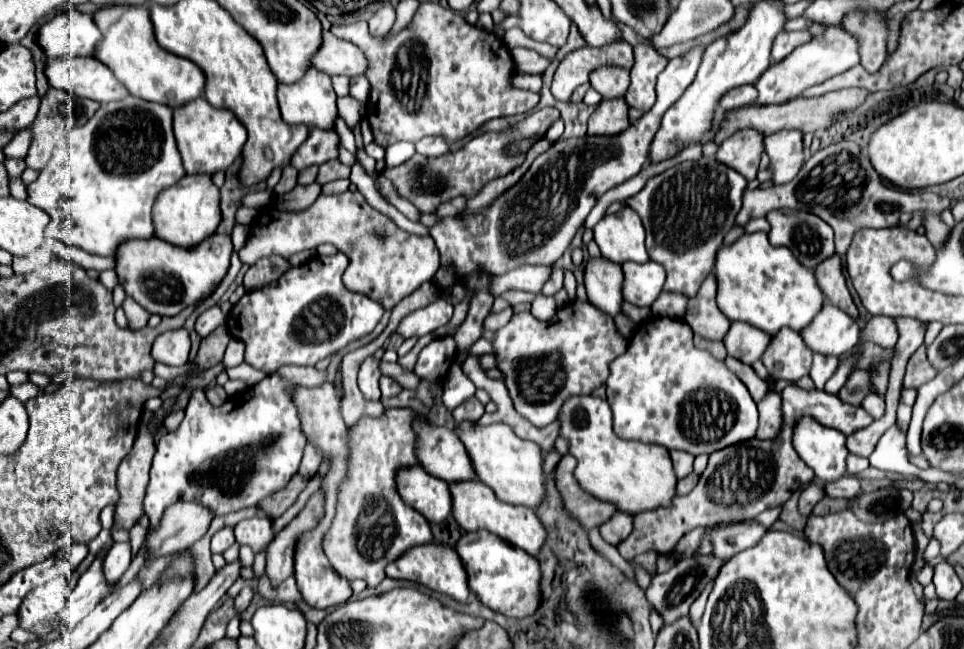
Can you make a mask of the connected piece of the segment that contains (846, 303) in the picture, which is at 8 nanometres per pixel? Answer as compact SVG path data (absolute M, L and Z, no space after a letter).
M833 254L829 260L823 260L821 264L817 264L813 268L813 274L815 274L819 290L823 292L823 296L829 302L833 302L837 308L847 312L851 318L859 316L859 312L853 304L853 298L845 286L845 276L841 272L841 258L837 254Z

